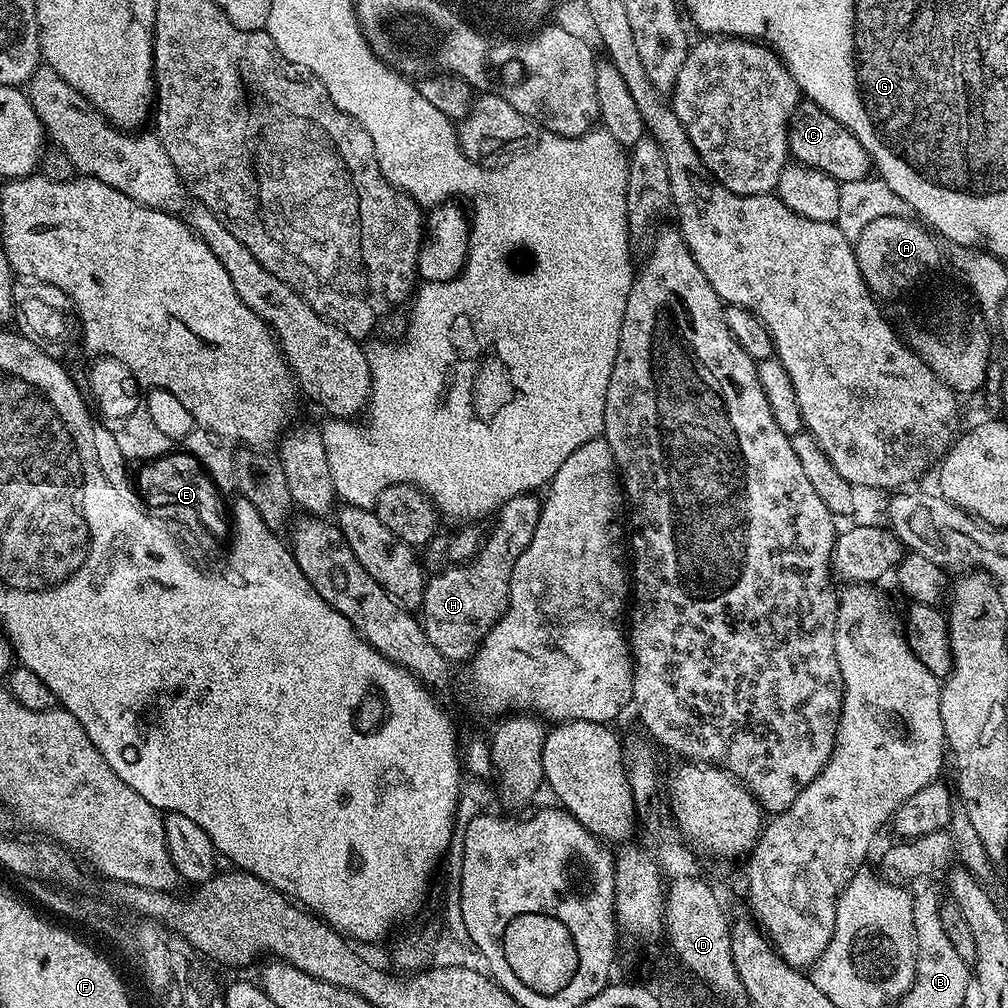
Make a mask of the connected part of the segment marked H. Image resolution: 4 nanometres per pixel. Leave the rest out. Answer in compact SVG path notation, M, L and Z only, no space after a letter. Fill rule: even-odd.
M536 494L510 498L500 507L495 517L496 525L489 536L487 533L479 556L471 563L461 562L443 569L425 583L422 605L424 633L437 648L438 654L445 656L449 662L471 661L486 634L490 634L492 627L504 616L514 562L518 562L522 550L526 550L534 538L541 503L541 497Z

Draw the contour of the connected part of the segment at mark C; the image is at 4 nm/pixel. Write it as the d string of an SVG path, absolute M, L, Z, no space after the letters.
M807 98L801 99L788 123L788 151L795 163L822 170L841 184L867 180L870 176L872 159L866 154L862 142L854 138L849 128L844 128L833 116L826 114L826 110Z

